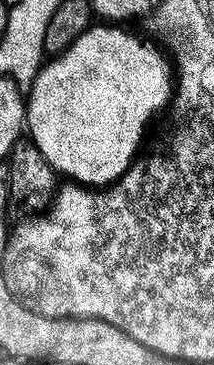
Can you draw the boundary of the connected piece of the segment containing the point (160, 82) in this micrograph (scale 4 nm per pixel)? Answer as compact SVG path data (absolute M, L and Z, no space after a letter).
M95 24L92 25L91 28L84 32L84 34L72 44L71 47L63 54L60 54L59 57L52 57L50 61L44 65L42 72L39 73L37 76L37 80L33 84L33 92L27 98L27 125L26 129L29 131L29 138L30 141L35 142L37 144L37 148L41 148L41 153L45 155L45 160L49 160L49 164L52 168L55 169L56 175L62 176L63 174L67 177L67 180L70 180L72 183L81 185L81 186L90 186L92 188L106 188L108 186L113 185L114 182L118 182L119 179L125 176L125 172L131 167L132 164L137 161L140 157L141 151L144 149L143 146L143 137L147 134L147 125L150 124L151 121L154 120L155 117L158 116L159 113L166 111L168 107L170 107L173 101L173 66L167 63L167 58L165 55L162 54L161 51L158 50L157 47L154 46L151 42L146 42L143 38L138 38L135 34L130 34L129 31L123 30L127 28L120 28L118 25L115 24Z

